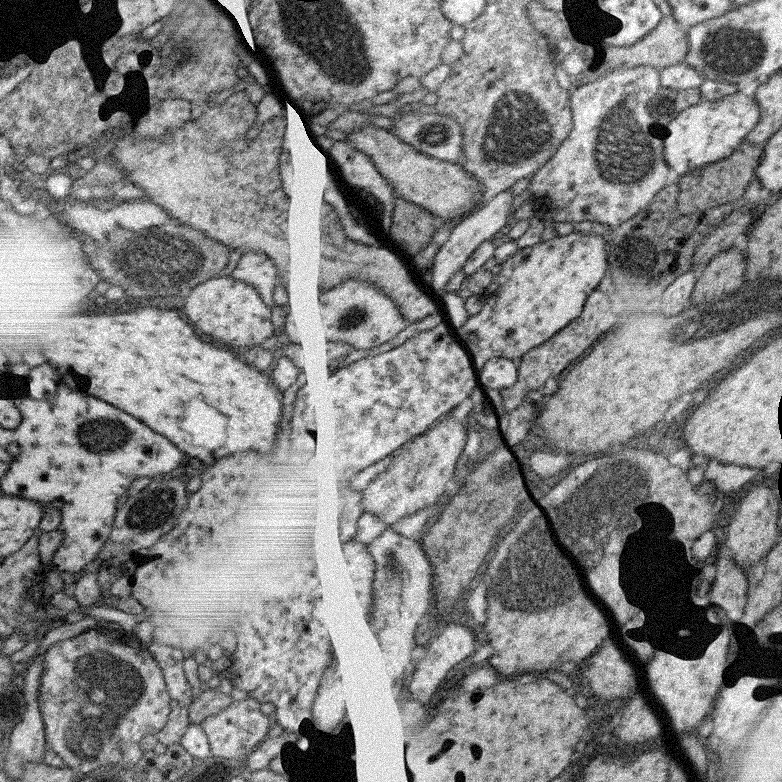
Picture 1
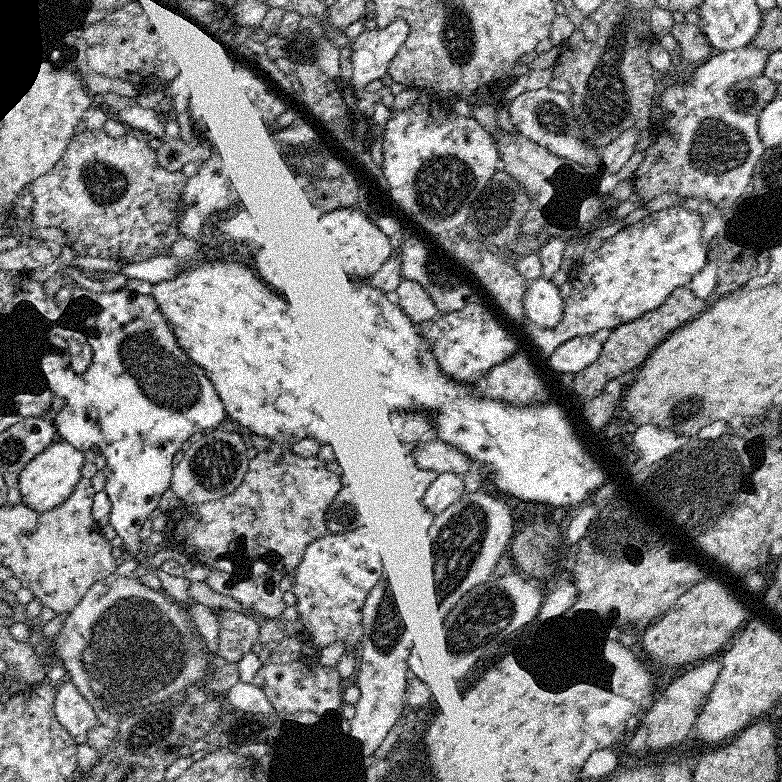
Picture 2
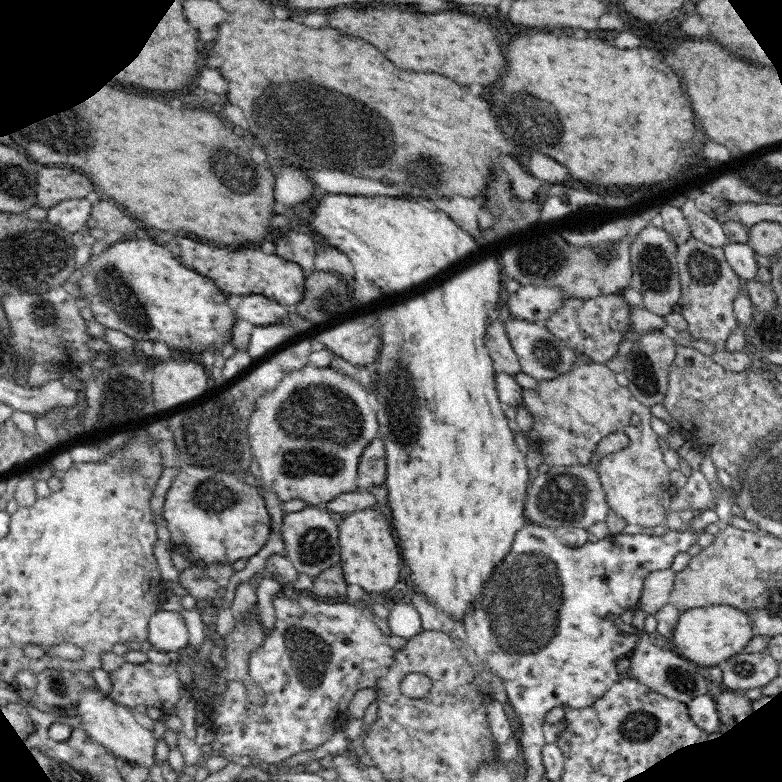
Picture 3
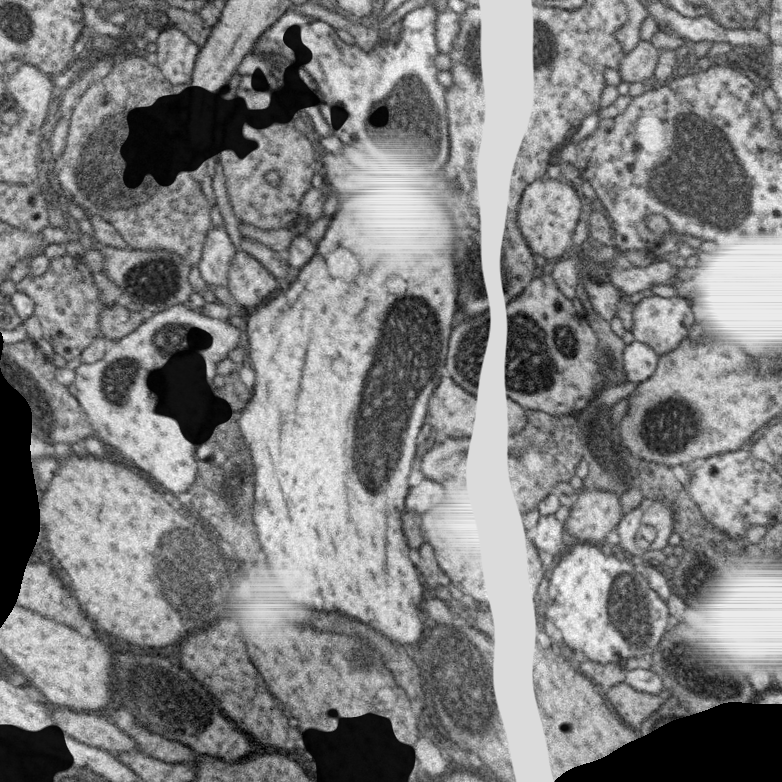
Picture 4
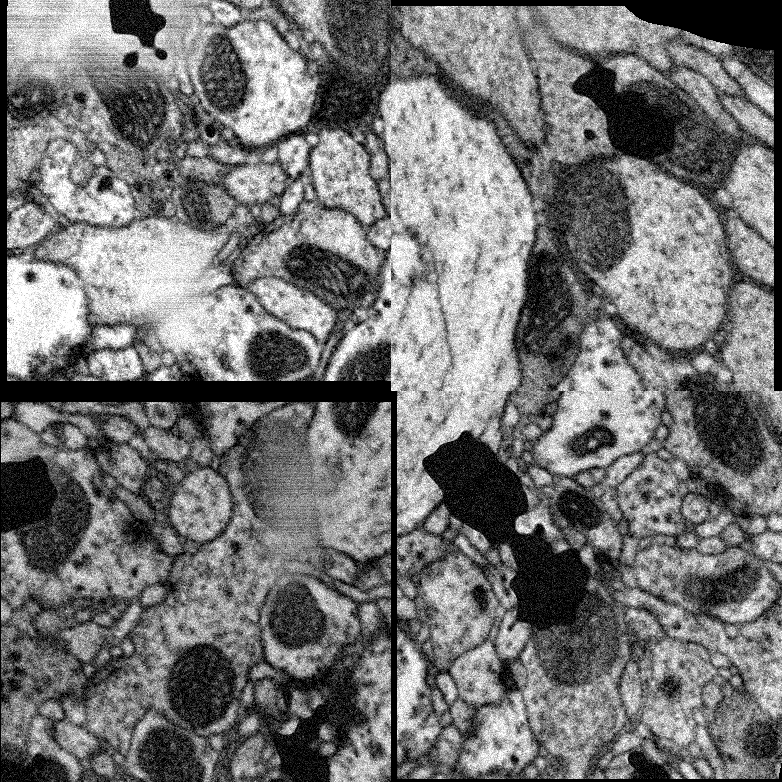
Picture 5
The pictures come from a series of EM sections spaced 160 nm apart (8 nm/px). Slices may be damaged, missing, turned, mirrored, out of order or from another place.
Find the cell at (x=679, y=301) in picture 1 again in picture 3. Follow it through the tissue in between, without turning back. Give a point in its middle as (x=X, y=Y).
(x=71, y=216)

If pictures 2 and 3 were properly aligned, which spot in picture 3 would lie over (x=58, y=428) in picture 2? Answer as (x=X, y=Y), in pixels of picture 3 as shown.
(x=648, y=654)

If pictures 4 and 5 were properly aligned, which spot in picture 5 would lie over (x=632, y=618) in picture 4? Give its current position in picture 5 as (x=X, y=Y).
(x=220, y=79)

